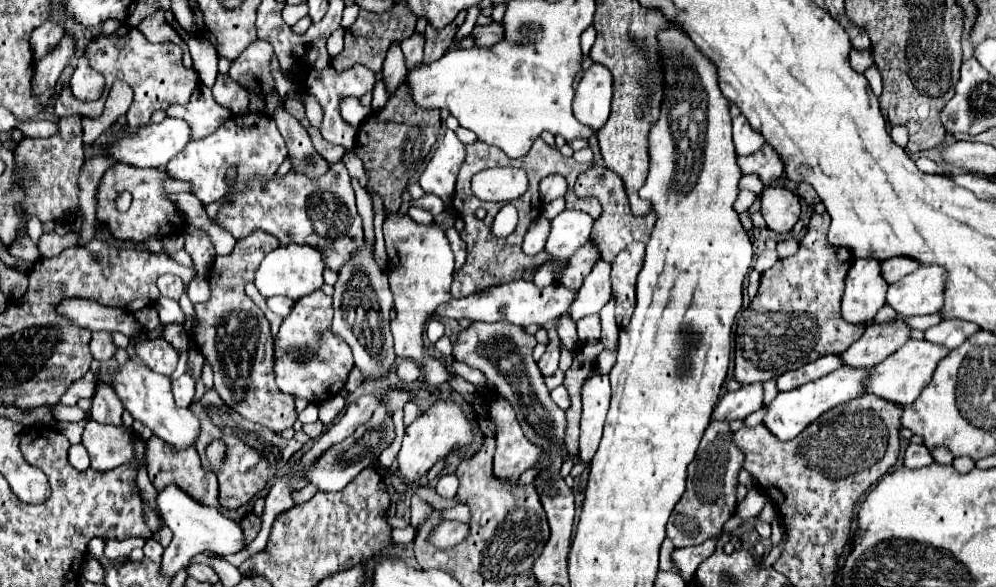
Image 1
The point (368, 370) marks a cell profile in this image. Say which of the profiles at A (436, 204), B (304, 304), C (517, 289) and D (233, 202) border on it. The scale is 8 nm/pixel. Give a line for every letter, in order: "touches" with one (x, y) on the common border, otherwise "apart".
A: apart
B: touches (339, 334)
C: apart
D: touches (351, 255)

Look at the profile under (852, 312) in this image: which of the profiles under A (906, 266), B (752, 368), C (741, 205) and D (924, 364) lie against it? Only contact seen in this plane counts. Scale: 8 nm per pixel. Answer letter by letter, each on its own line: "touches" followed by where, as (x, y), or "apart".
A: touches (882, 275)
B: touches (841, 299)
C: apart
D: apart

